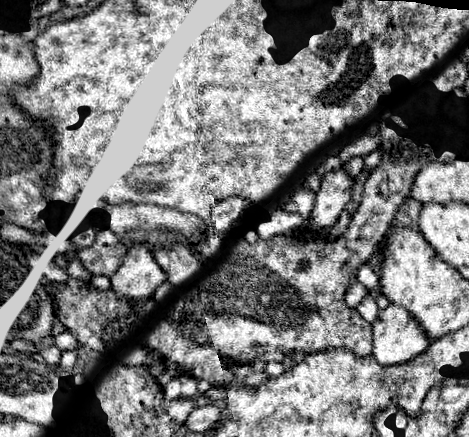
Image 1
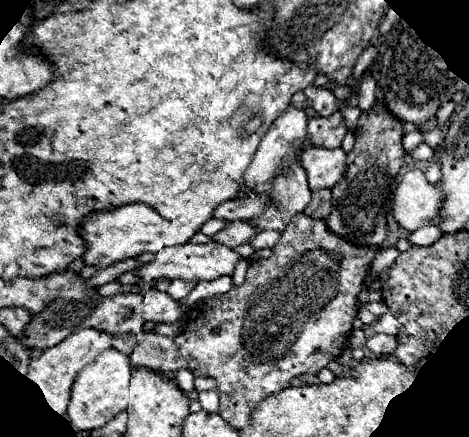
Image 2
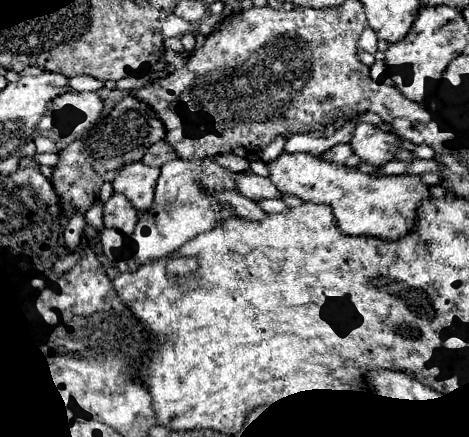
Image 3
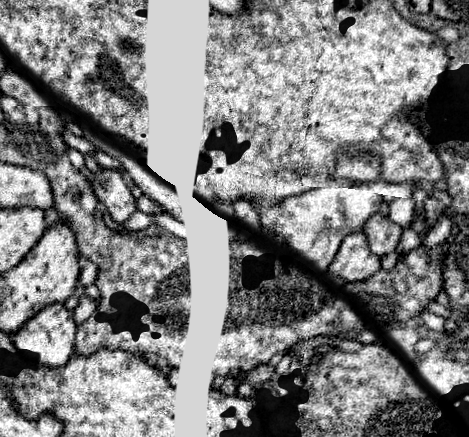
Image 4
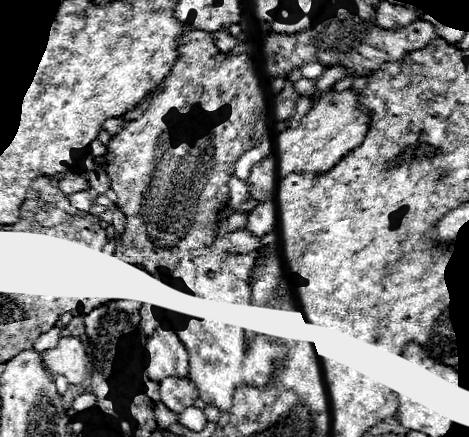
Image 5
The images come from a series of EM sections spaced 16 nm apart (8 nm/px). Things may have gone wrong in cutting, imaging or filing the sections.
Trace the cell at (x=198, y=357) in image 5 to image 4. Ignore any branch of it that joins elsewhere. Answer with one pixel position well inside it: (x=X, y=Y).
(x=308, y=227)

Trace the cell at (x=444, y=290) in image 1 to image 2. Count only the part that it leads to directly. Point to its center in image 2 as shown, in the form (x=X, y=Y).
(x=157, y=410)

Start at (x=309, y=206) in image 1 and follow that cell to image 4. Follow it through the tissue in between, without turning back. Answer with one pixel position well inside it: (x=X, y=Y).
(x=144, y=203)

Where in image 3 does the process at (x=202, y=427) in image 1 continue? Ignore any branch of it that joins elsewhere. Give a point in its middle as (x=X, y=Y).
(x=191, y=8)

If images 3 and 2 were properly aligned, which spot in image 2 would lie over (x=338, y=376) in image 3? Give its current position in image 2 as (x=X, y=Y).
(x=71, y=57)

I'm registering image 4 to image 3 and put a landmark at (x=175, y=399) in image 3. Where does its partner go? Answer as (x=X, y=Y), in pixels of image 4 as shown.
(x=423, y=60)

